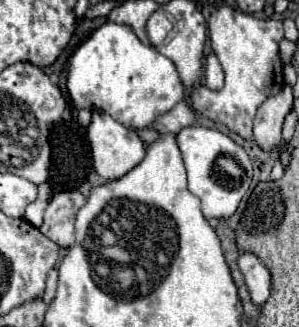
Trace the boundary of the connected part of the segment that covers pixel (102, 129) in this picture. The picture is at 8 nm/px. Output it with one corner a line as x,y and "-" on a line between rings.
94,110
92,112
92,120
90,120
90,126
88,126
86,138
88,138
88,144
90,144
94,170
104,180
116,180
116,178
124,176
126,172
130,172
146,156
146,148
144,148
140,136
136,132
128,130
126,126
122,126
120,122
116,122
104,110

